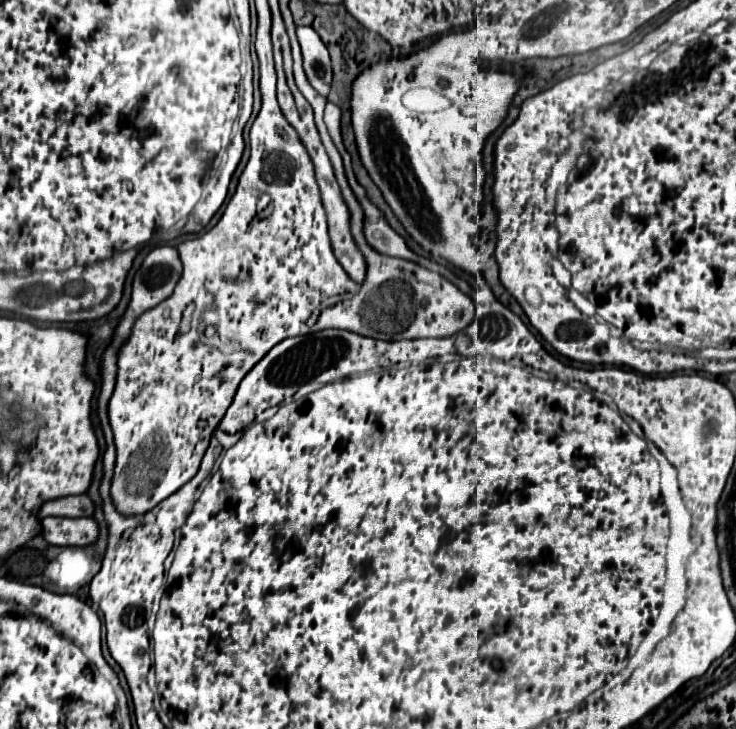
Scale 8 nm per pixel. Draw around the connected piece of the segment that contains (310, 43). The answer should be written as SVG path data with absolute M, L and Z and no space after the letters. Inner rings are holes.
M297 26L297 38L303 52L303 68L307 80L317 92L321 92L327 98L333 82L333 68L327 46L319 38L319 34L309 26Z

